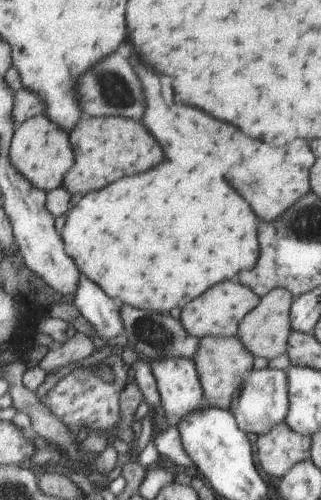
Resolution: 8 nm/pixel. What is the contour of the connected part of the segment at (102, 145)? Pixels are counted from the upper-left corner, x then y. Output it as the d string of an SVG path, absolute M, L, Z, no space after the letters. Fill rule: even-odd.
M83 116L83 120L71 132L70 141L74 145L76 161L71 172L66 174L63 186L71 194L87 194L91 190L101 190L125 176L135 176L137 170L147 172L165 160L159 142L149 134L149 130L141 122L121 116Z

